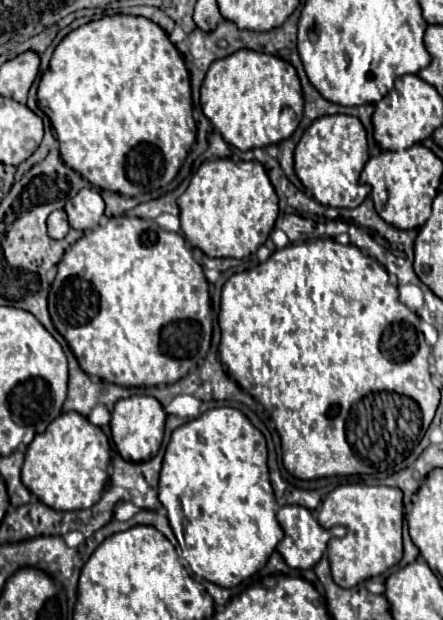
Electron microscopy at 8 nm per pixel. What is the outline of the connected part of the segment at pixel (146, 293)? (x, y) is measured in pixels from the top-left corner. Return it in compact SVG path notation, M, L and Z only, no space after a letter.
M117 216L117 218L109 218L105 224L101 224L97 230L87 232L85 236L81 236L73 246L69 246L69 250L63 254L63 258L59 260L57 266L57 276L51 284L49 290L49 314L51 320L57 328L57 332L69 340L69 348L73 350L73 354L79 358L79 366L83 366L83 370L91 376L97 376L105 382L111 384L119 384L119 386L157 386L157 384L173 384L179 378L183 378L187 374L187 370L199 366L209 350L211 344L211 332L213 332L213 320L211 320L211 298L209 298L209 282L203 274L201 264L193 258L191 248L187 246L185 238L177 232L169 232L163 230L155 220L145 220L145 218L129 218L129 216Z

